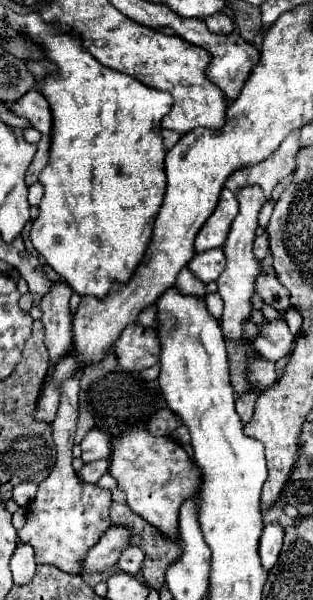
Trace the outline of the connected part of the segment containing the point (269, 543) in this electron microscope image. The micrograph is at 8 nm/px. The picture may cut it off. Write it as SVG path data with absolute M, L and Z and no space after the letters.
M277 523L265 525L263 535L259 539L259 557L261 557L261 565L263 569L271 569L281 553L281 545L283 545L283 529Z

